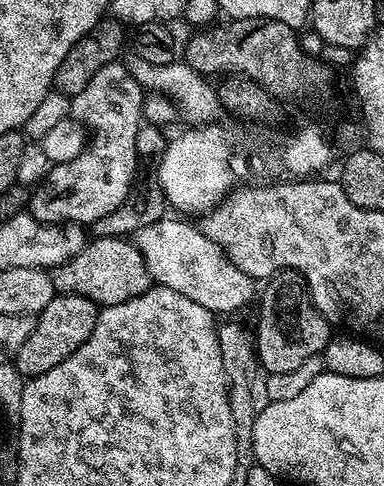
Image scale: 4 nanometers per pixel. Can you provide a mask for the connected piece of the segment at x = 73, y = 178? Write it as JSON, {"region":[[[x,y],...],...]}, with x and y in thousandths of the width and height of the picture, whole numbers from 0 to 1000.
{"region":[[[320,128],[266,134],[234,158],[219,183],[185,198],[185,243],[227,267],[227,294],[198,323],[159,335],[135,335],[112,368],[91,379],[73,412],[70,432],[112,459],[203,459],[237,463],[266,447],[297,438],[331,414],[359,368],[354,344],[354,292],[365,286],[365,253],[375,245],[378,181],[333,146]]]}

